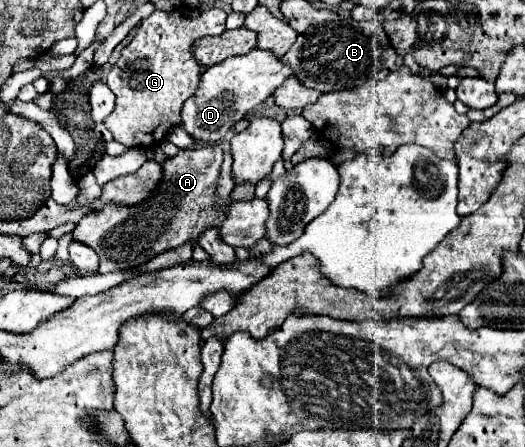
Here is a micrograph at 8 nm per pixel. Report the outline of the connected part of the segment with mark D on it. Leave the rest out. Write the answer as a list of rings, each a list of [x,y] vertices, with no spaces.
[[[258,50],[244,56],[232,56],[208,70],[204,70],[198,90],[192,98],[186,100],[182,108],[182,126],[200,142],[218,142],[226,132],[242,120],[248,112],[260,106],[274,90],[292,74],[292,68],[284,64],[272,50]]]

